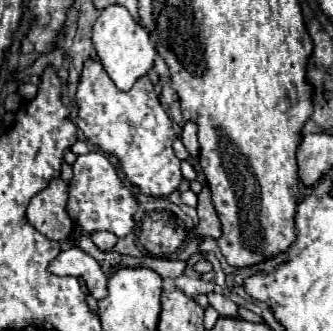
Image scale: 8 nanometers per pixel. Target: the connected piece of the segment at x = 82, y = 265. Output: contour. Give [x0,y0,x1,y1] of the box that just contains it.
[49,247,107,299]

